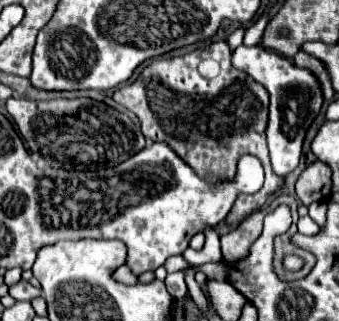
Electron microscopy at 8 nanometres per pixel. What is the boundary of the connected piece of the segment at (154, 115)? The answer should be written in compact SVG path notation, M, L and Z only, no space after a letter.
M212 42L186 56L154 60L142 70L134 84L118 88L114 100L138 116L142 134L148 142L168 144L200 178L208 182L234 180L236 164L244 154L252 154L262 162L266 172L264 186L258 194L238 194L224 220L226 224L240 224L284 186L284 178L274 174L270 166L266 146L268 94L260 84L248 78L246 72L232 66L226 42Z

